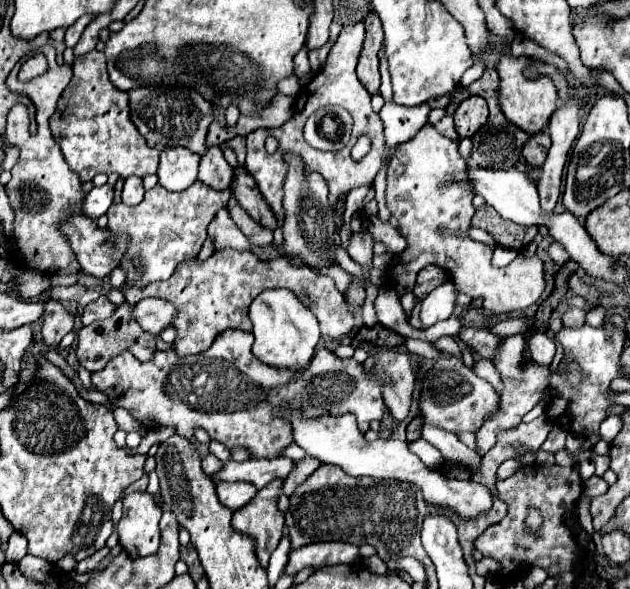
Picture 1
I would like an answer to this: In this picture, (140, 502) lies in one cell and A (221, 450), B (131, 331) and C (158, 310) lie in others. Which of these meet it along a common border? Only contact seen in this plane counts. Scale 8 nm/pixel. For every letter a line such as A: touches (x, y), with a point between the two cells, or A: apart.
A: apart
B: apart
C: apart

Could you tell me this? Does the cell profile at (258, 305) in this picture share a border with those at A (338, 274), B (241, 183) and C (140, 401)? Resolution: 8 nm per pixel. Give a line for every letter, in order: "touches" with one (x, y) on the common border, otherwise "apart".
A: apart
B: apart
C: touches (273, 365)

